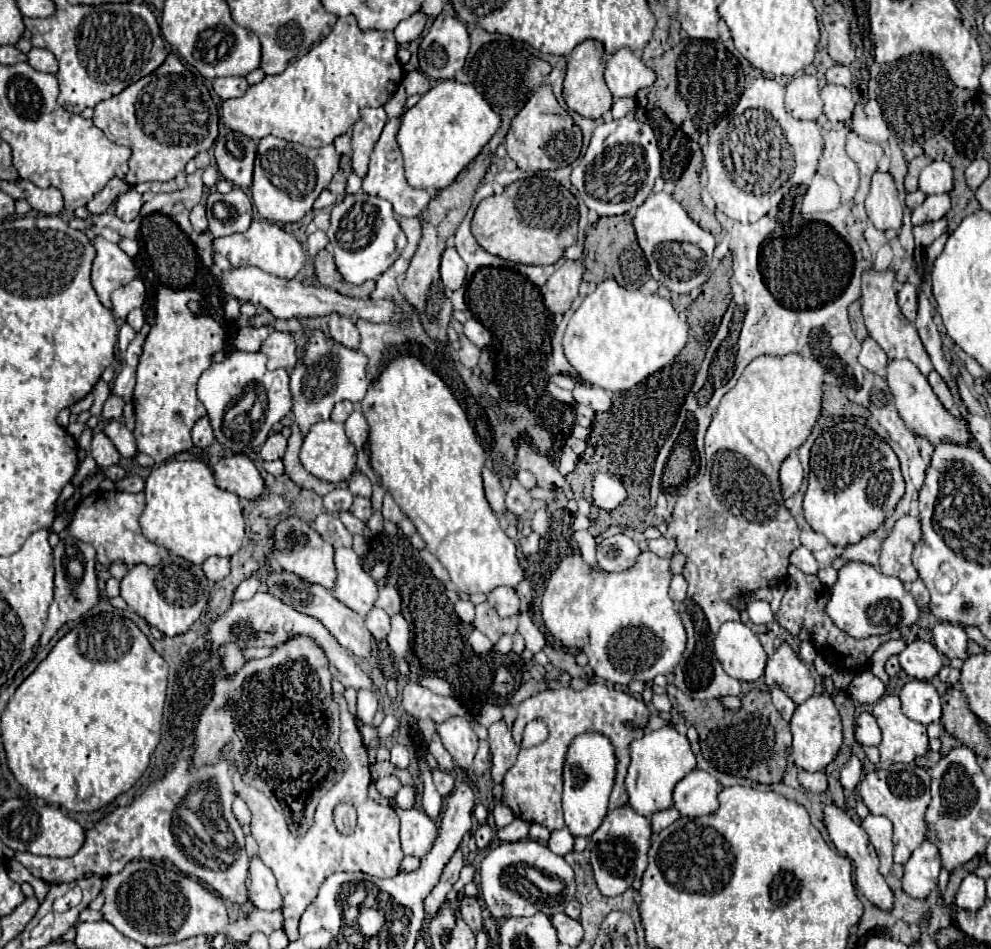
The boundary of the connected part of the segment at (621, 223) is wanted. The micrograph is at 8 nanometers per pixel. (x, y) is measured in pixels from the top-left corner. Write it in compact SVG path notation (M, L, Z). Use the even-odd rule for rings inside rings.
M616 215L616 217L600 217L596 223L592 223L586 229L586 243L584 243L584 255L582 255L588 273L596 281L604 279L616 279L626 289L638 289L648 279L648 261L636 241L636 233L632 227L630 215Z

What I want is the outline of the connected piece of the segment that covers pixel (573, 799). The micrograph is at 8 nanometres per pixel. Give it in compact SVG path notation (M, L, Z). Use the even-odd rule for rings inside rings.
M588 731L576 735L568 745L566 761L564 761L564 821L574 837L590 837L608 813L608 797L614 787L616 777L616 755L612 749L612 741L604 737L604 733Z

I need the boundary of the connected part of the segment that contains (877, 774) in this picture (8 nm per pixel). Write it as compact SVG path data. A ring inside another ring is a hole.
M896 763L890 769L874 769L860 783L860 797L874 815L884 815L894 825L894 863L904 865L910 853L920 847L926 837L924 813L930 803L930 775L916 763Z

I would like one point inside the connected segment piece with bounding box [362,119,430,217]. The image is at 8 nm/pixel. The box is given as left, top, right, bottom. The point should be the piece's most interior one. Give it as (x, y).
(385, 178)

